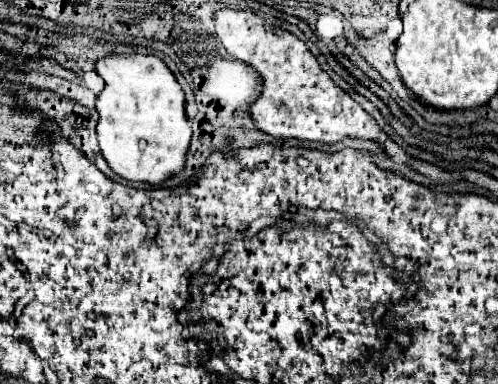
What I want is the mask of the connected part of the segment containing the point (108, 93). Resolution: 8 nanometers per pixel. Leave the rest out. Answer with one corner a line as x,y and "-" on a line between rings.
120,53
98,59
96,73
106,83
96,99
98,143
104,159
114,169
114,173
124,177
126,181
146,181
146,183
160,183
166,181
170,175
180,173
184,169
192,129
188,125
184,111
184,91
176,81
174,73
166,67
166,63
156,55

